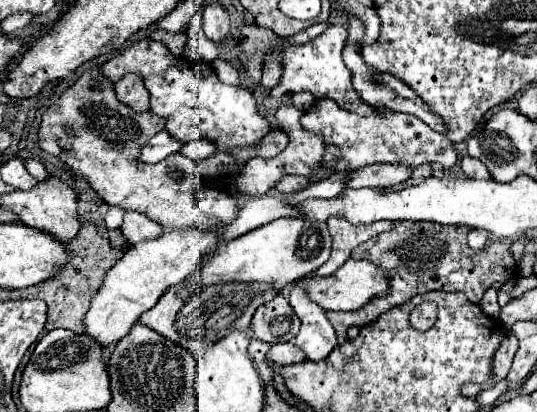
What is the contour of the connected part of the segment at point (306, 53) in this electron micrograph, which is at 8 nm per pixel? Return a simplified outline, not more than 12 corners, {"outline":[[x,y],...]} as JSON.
{"outline":[[347,31],[283,51],[275,97],[311,91],[357,115],[379,113],[341,59]]}

